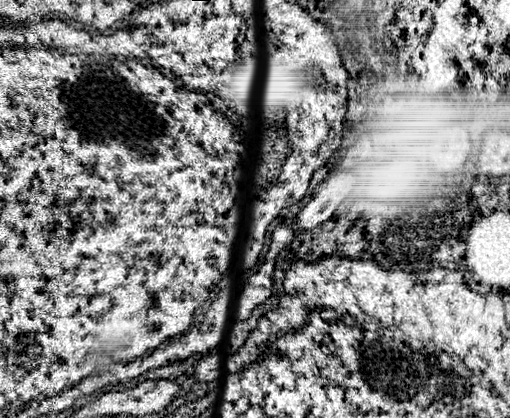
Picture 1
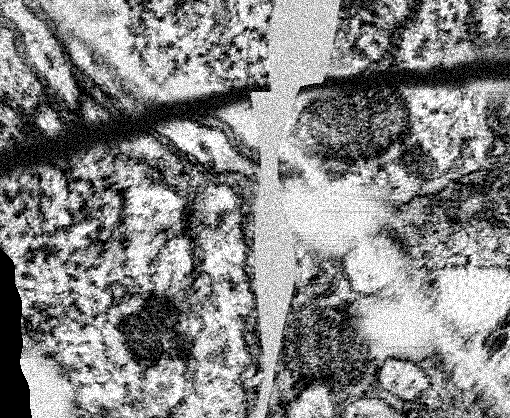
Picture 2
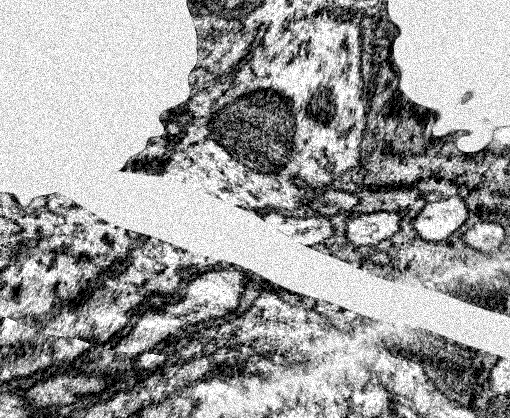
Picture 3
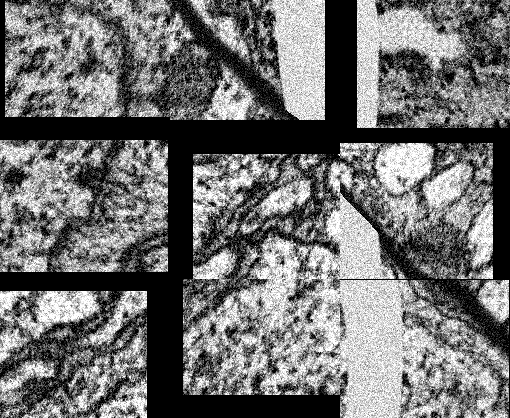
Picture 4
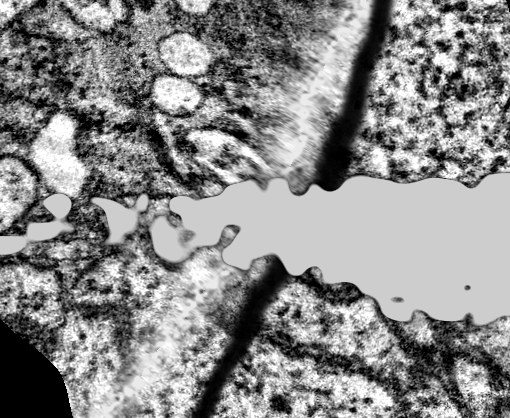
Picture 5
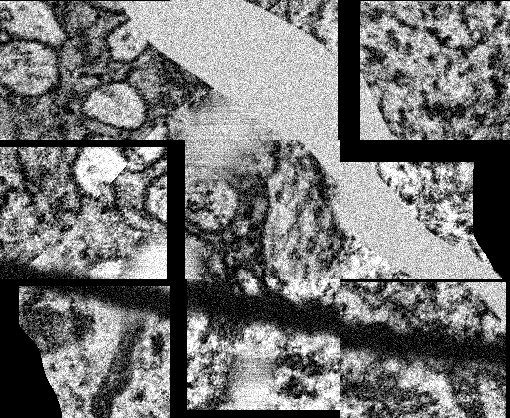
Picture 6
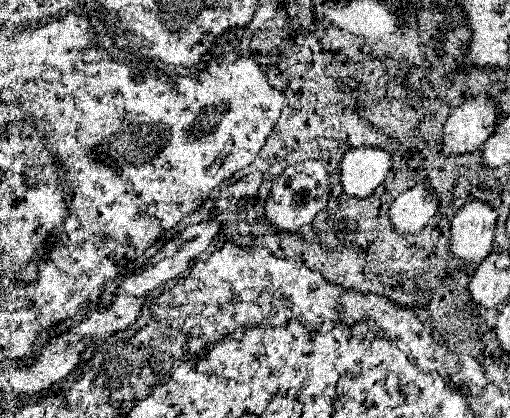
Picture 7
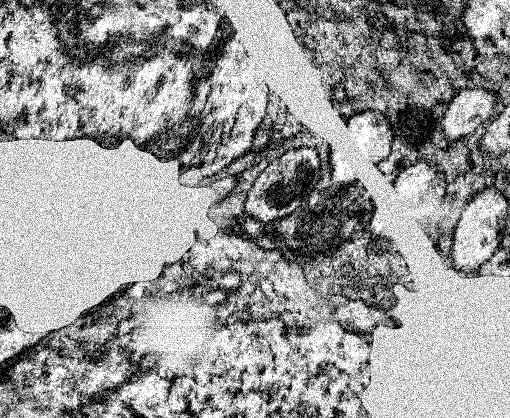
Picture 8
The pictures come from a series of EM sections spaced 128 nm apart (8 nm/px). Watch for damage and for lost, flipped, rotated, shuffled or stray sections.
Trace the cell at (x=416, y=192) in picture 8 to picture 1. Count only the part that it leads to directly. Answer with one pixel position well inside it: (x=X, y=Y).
(x=500, y=151)

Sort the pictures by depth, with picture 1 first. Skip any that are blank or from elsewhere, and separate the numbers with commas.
1, 2, 3, 4, 5, 6, 7, 8

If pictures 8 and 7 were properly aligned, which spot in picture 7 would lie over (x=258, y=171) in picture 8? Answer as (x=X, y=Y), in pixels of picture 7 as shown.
(x=262, y=183)

